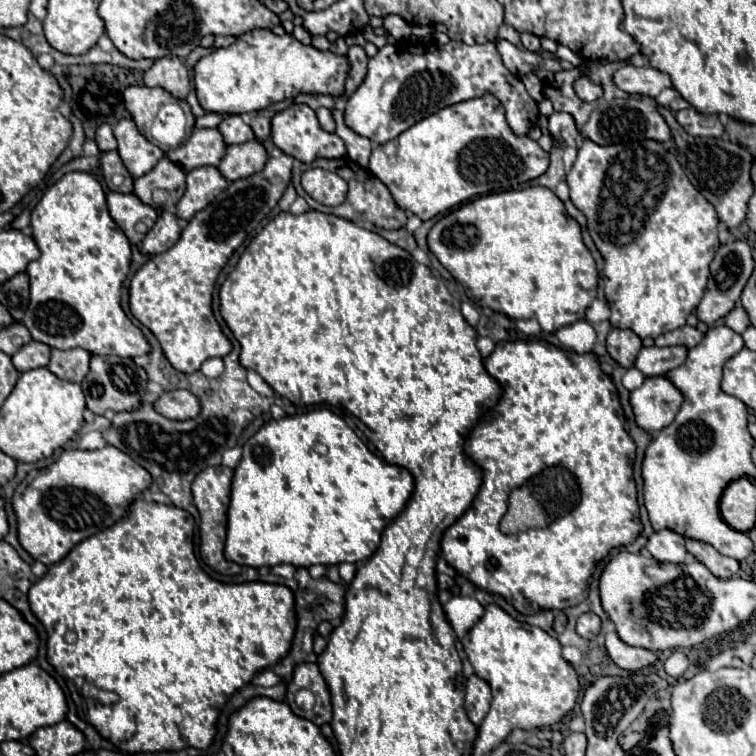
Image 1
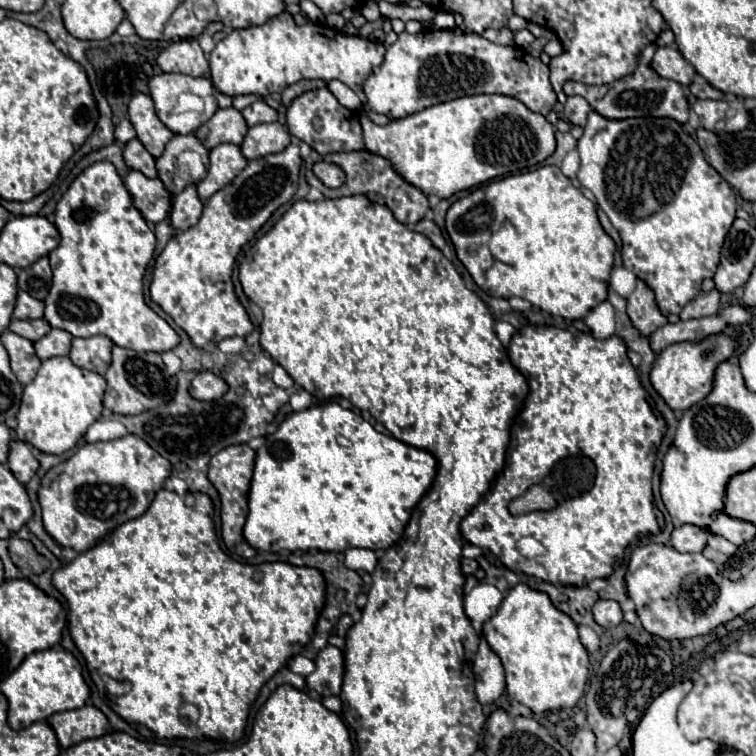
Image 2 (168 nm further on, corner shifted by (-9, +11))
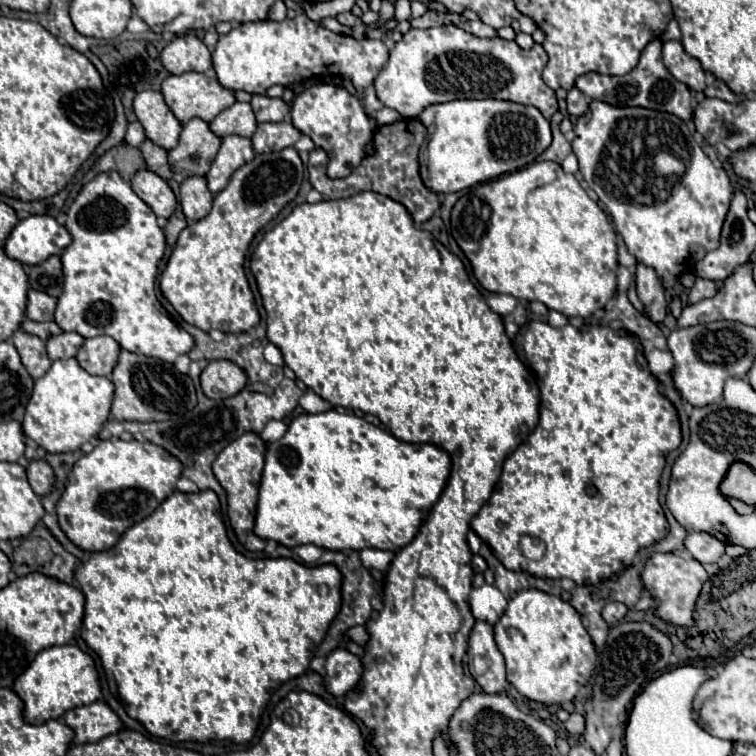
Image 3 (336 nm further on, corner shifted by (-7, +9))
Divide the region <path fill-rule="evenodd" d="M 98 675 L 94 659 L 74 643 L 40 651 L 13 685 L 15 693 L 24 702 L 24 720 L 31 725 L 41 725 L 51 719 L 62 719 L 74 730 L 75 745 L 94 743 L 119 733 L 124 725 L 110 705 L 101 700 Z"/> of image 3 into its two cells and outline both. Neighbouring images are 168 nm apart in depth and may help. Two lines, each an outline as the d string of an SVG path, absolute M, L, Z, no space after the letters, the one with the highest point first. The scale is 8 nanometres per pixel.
M74 643L48 647L48 649L40 651L28 669L16 679L13 685L15 693L24 702L24 720L31 725L41 725L51 719L62 719L67 711L75 707L82 707L82 705L89 705L89 703L101 700L102 691L100 691L101 684L98 675L94 659Z
M102 700L67 711L62 720L74 730L75 745L94 743L124 728L120 717Z

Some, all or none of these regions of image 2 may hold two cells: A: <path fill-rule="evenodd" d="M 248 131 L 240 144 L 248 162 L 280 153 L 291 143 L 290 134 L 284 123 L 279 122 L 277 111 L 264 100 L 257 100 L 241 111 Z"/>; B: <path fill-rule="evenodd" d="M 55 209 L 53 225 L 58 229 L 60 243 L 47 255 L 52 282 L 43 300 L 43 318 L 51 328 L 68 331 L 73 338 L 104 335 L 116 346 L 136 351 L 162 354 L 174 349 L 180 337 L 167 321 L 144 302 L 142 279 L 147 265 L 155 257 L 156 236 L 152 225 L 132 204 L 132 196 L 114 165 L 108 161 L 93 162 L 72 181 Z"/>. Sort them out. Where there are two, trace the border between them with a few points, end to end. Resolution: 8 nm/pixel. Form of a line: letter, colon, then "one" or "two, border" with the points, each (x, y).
A: two, border (277, 121), (261, 122), (253, 124), (248, 128)
B: one

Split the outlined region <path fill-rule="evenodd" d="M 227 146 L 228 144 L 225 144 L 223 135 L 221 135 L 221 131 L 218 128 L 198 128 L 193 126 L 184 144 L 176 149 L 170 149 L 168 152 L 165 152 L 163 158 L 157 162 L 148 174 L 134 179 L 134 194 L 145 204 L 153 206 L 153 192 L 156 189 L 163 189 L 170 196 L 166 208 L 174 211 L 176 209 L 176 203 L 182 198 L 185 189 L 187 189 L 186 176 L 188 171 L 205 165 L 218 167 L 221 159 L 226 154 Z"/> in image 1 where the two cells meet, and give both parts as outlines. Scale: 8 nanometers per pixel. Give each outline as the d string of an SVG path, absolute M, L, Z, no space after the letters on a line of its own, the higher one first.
M193 126L184 144L176 149L170 149L165 155L184 170L191 171L205 165L218 167L226 154L227 146L218 128Z
M164 154L163 158L157 162L148 174L134 179L134 194L145 204L153 206L153 192L156 189L163 189L170 196L166 208L174 211L176 203L182 198L185 189L187 189L187 174L188 171L176 162L172 162Z

